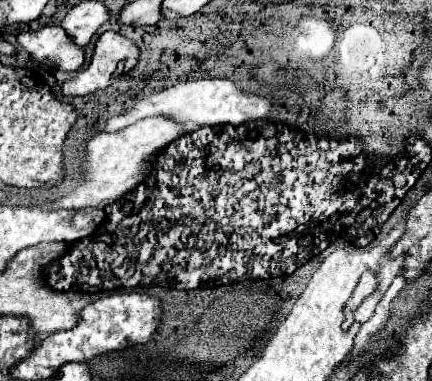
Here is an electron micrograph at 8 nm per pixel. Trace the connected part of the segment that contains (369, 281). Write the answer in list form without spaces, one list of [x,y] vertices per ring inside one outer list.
[[[365,272],[365,274],[361,276],[357,288],[353,290],[351,298],[349,298],[347,304],[345,304],[345,310],[343,310],[343,312],[345,312],[343,330],[349,330],[347,326],[351,326],[351,322],[353,322],[353,312],[361,306],[361,302],[363,302],[367,296],[371,296],[371,294],[375,292],[375,288],[377,288],[377,278],[375,278],[375,274],[373,274],[373,272]]]

